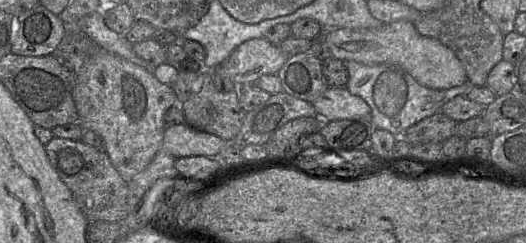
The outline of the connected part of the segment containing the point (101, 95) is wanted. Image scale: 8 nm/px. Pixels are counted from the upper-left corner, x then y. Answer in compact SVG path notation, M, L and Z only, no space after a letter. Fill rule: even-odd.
M103 48L88 57L75 74L72 97L79 116L79 123L85 130L92 130L103 140L103 149L111 164L128 183L142 172L153 160L162 146L166 111L177 104L177 97L169 84L159 82L152 72L122 57L113 55Z

